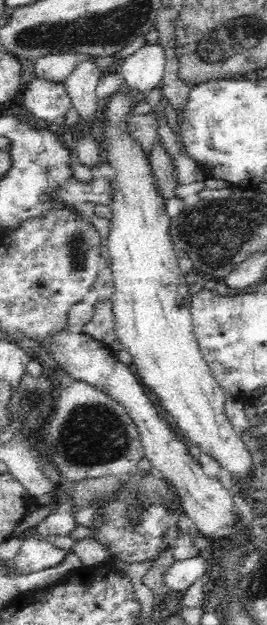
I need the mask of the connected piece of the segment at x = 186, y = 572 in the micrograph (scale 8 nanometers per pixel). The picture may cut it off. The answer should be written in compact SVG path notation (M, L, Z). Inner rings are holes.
M196 556L187 560L176 560L163 573L163 581L176 591L186 591L191 588L197 580L202 580L209 574L209 560L205 556Z

